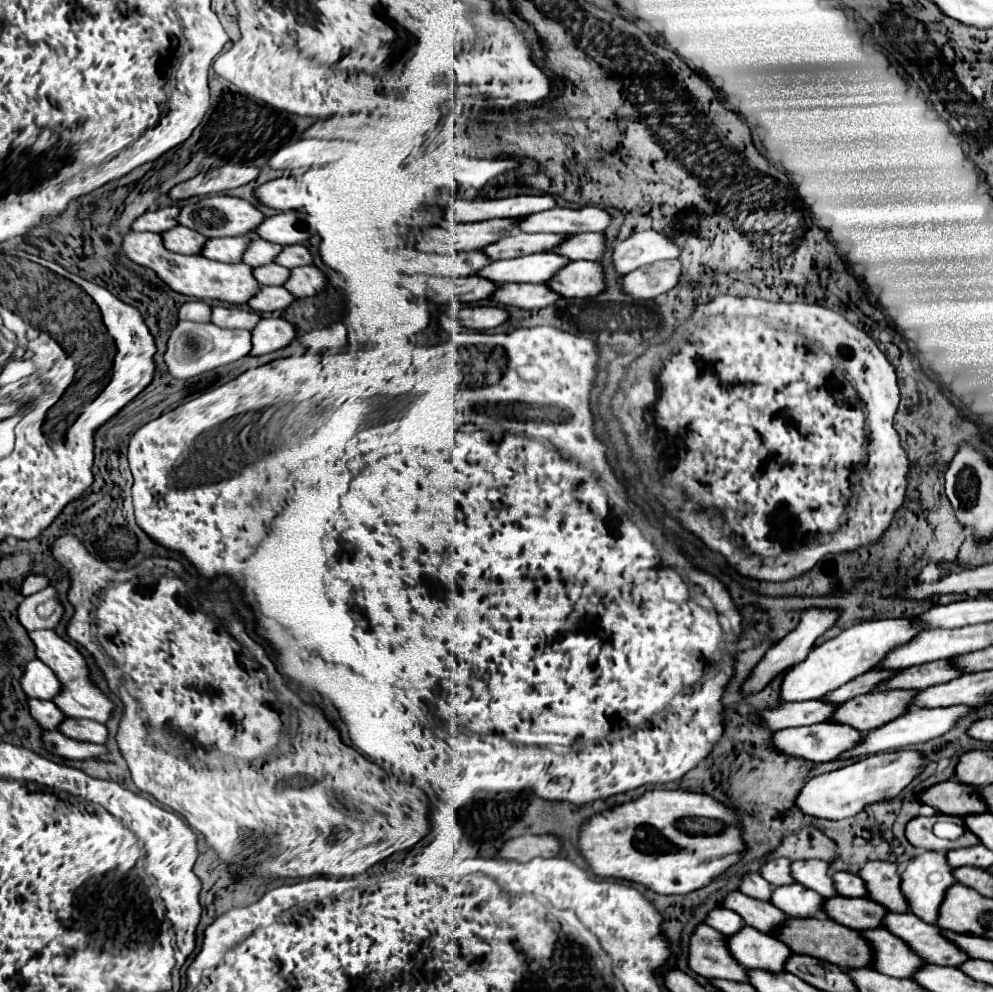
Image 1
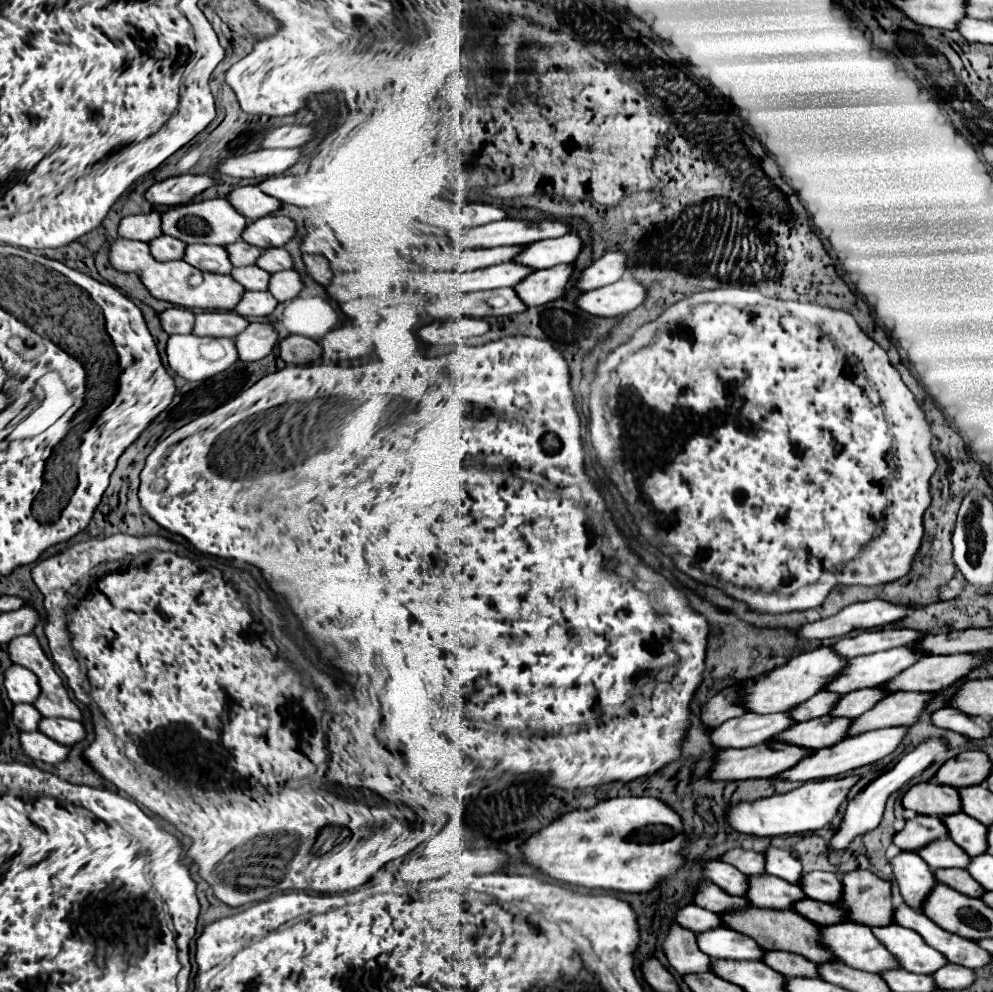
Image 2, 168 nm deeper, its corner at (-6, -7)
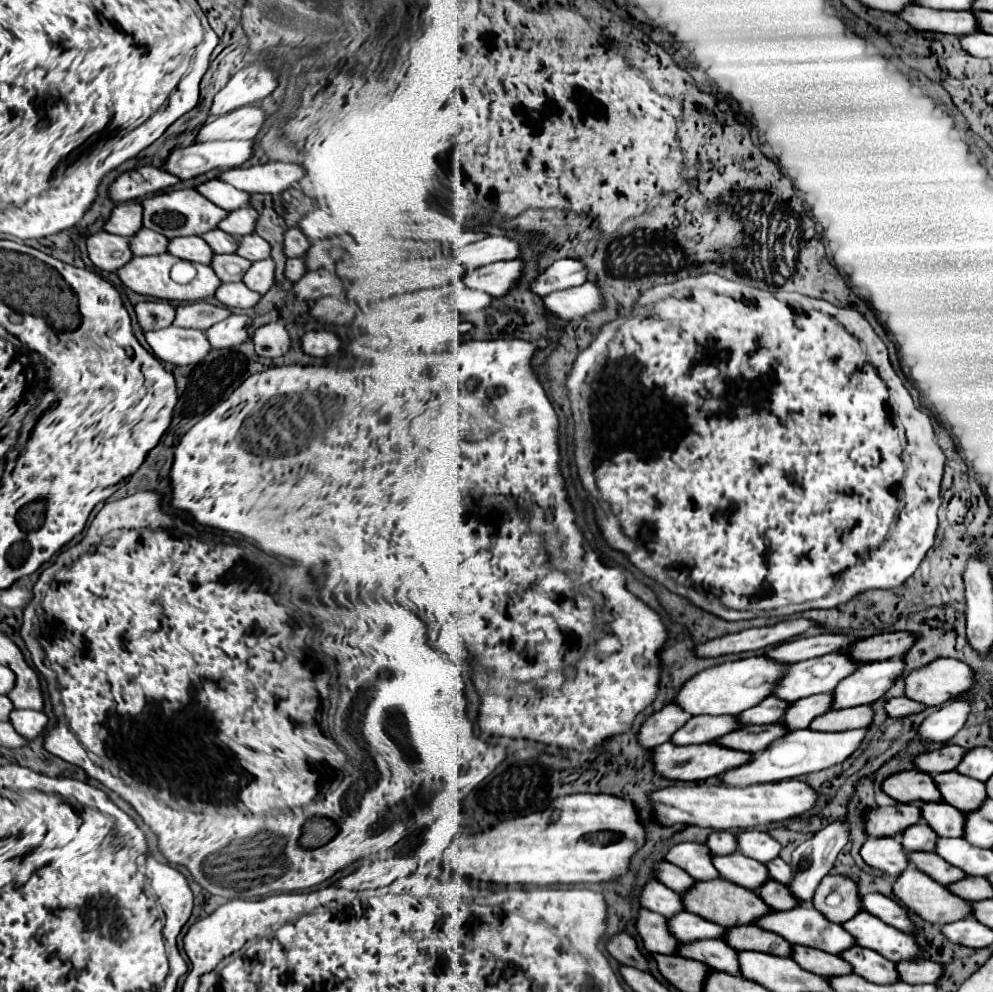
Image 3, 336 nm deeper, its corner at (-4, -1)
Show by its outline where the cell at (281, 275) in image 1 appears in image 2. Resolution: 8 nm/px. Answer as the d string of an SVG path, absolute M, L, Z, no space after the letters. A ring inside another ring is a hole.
M258 266L234 268L230 276L234 276L234 280L238 280L238 284L242 284L246 290L266 290L270 278L270 274Z

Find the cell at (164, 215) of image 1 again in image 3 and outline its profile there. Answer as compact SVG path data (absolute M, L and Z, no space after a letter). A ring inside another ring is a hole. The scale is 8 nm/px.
M140 202L116 204L110 220L104 226L106 232L128 236L128 238L134 236L140 228L142 228L142 204Z

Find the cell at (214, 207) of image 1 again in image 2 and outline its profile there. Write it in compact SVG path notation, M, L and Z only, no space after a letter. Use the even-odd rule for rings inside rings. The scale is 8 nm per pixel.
M212 198L212 200L204 200L204 202L190 202L190 204L182 204L182 206L174 206L166 212L162 212L162 234L174 236L178 240L182 240L184 244L194 244L194 242L202 242L202 244L232 244L240 240L242 230L246 228L248 220L238 214L224 198Z

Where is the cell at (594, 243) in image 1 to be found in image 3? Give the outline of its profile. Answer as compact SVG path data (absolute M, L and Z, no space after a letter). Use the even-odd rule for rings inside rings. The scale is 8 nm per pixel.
M490 236L476 244L468 244L456 252L456 260L466 266L486 266L502 260L516 260L522 256L522 246L506 236Z

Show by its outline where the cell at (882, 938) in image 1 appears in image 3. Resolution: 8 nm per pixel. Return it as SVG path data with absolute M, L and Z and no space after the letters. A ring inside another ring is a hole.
M798 906L796 910L788 910L788 912L776 912L776 914L770 914L766 920L762 918L758 922L760 928L766 928L770 932L776 932L780 934L782 938L786 938L788 942L792 944L800 944L800 946L810 946L810 948L820 948L824 952L830 952L830 954L842 954L844 950L856 946L856 940L850 932L844 930L844 926L836 924L836 922L830 922L828 918L824 918L824 914L818 914L816 908L804 908L804 906Z

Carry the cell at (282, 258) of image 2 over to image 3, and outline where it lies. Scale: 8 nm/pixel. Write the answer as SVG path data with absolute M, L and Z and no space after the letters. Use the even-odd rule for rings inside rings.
M258 234L244 236L244 238L240 240L238 254L240 254L242 258L248 258L250 262L258 262L258 260L270 258L270 244L268 244L262 236L258 236Z

